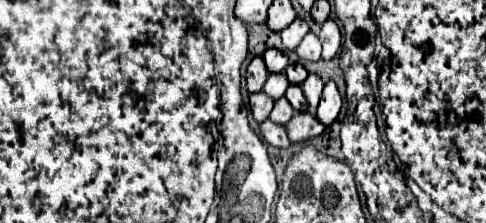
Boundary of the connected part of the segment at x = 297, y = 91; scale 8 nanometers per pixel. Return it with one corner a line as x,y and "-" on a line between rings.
291,84
291,86
287,88
285,98
287,98
289,104
293,106
293,110
297,110
297,112
305,112
305,110
307,110
307,102
305,102
305,96
303,96
303,92
301,92
301,86

